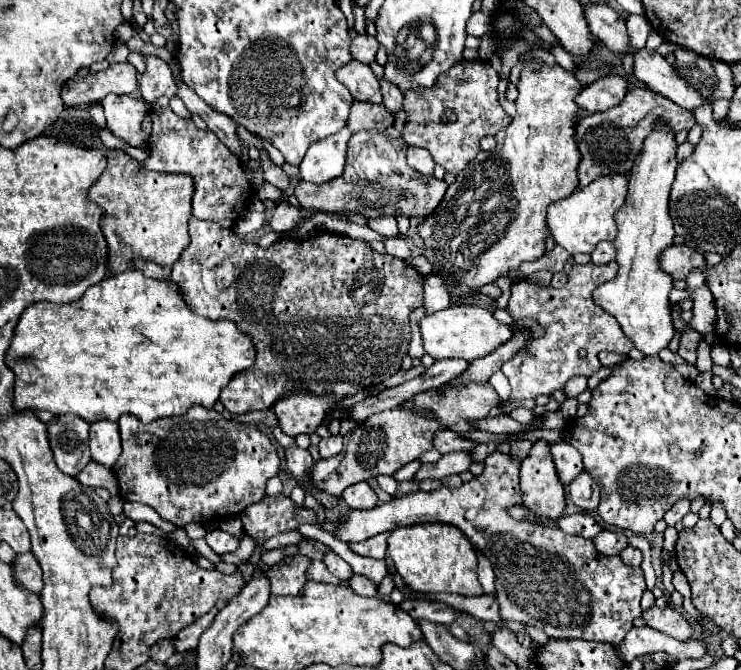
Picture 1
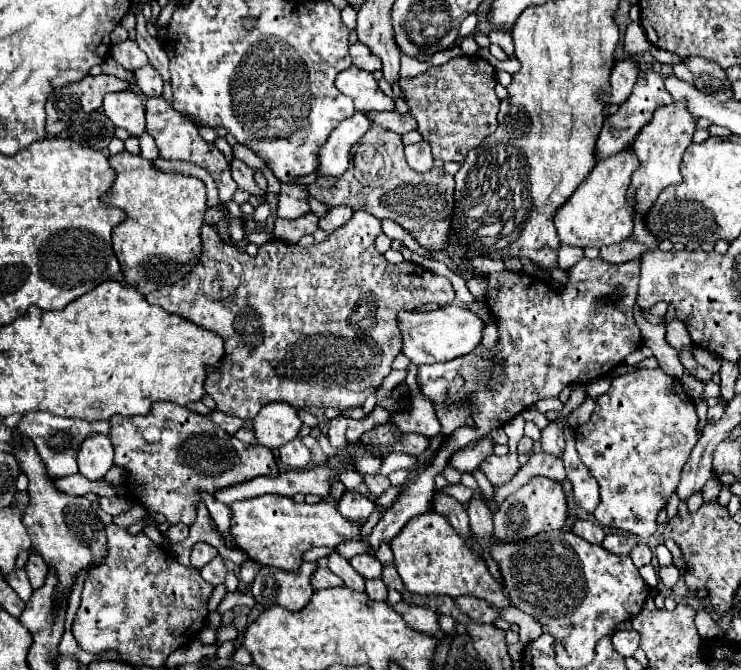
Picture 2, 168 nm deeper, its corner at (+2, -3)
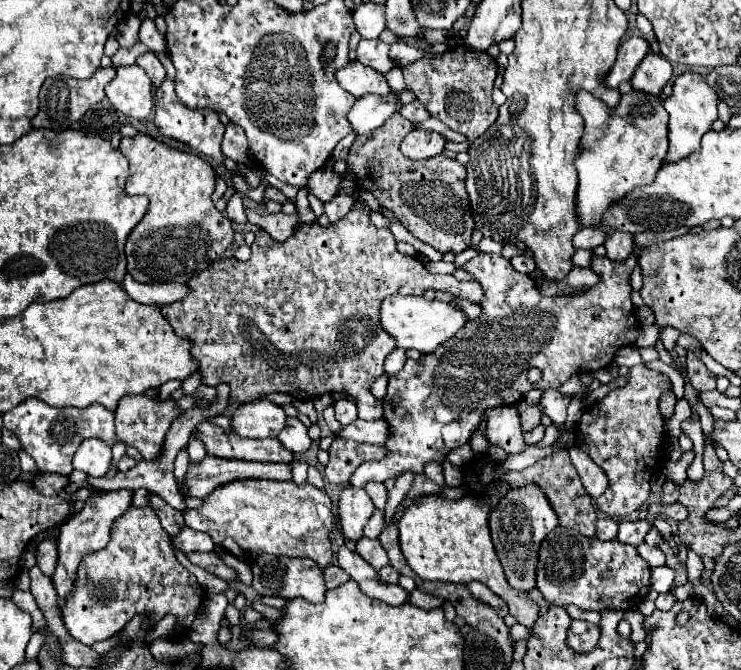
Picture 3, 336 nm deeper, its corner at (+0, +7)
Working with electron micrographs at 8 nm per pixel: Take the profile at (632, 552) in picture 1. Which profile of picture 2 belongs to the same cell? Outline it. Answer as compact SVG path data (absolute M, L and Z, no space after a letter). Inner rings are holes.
M639 542L639 544L631 550L629 556L631 556L631 560L633 560L635 566L643 566L643 564L649 564L649 562L651 562L651 550L649 550L649 546L643 544L643 542Z

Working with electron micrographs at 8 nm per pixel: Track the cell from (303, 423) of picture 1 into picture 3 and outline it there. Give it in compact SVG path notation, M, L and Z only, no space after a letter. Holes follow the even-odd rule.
M269 400L241 404L231 416L231 428L243 438L271 438L285 426L285 412Z

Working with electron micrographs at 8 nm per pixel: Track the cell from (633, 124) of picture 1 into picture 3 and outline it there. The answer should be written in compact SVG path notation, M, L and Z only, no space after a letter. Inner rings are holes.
M649 52L635 70L631 84L635 90L661 96L661 88L671 80L671 76L673 76L671 64L661 54Z

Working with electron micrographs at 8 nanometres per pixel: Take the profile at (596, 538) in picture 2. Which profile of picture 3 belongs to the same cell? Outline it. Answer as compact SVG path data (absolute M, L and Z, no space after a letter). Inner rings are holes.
M601 518L597 522L597 538L599 540L611 540L611 538L615 538L615 532L617 530L619 530L619 526L611 518Z

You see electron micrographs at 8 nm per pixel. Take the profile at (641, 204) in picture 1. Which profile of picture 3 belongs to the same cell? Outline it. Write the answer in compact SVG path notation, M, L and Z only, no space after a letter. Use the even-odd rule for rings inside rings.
M689 70L673 80L673 94L669 98L665 98L663 104L665 104L665 110L669 112L669 152L667 152L665 160L675 162L675 160L681 160L699 150L701 136L705 132L709 132L713 122L717 120L719 96L707 84L703 74Z

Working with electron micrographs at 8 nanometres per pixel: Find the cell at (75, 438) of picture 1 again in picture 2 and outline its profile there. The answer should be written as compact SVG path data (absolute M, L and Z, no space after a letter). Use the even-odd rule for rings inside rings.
M29 412L21 418L19 426L13 430L13 434L27 434L41 460L45 462L49 474L53 478L65 478L77 472L77 450L81 446L81 442L91 434L91 432L109 432L109 422L101 420L101 422L93 422L89 424L87 420L79 420L79 418L63 418L63 416L51 416L47 412Z

